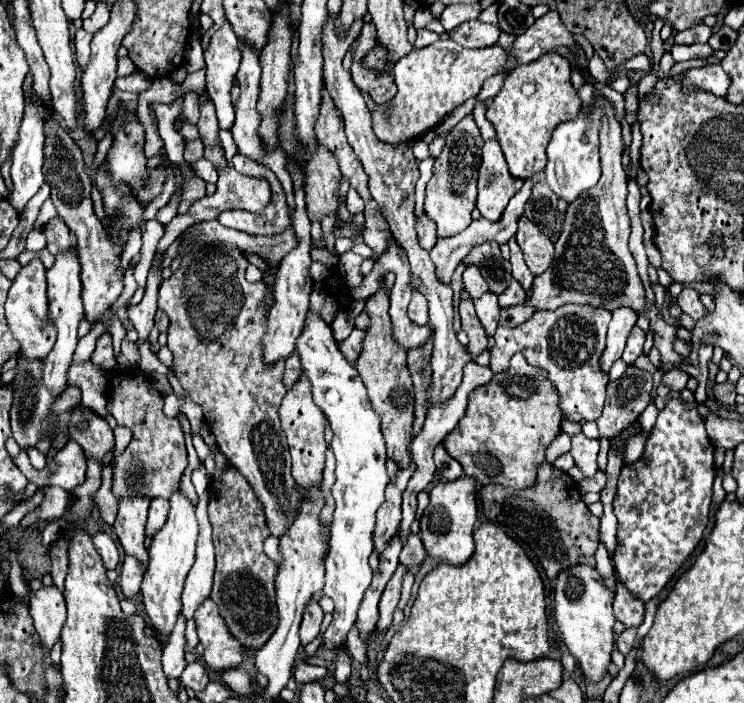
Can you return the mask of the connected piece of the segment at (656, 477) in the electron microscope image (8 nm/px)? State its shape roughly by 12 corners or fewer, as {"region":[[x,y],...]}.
{"region":[[671,398],[619,474],[613,564],[649,602],[709,520],[713,444]]}

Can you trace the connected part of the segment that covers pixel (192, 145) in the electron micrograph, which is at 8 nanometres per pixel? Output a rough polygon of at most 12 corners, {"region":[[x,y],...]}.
{"region":[[187,142],[183,158],[195,162],[203,156],[203,142]]}

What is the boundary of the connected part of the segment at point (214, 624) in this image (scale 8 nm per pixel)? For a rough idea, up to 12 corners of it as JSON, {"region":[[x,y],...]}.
{"region":[[211,598],[195,612],[205,662],[213,672],[241,664]]}

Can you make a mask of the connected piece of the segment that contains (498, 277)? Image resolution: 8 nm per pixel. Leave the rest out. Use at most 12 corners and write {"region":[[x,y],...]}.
{"region":[[499,244],[473,246],[463,264],[481,266],[491,292],[513,280]]}

